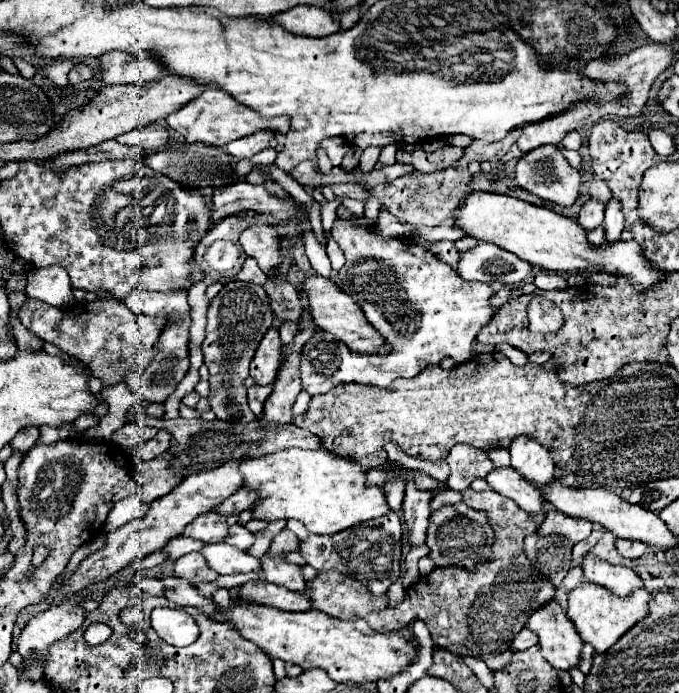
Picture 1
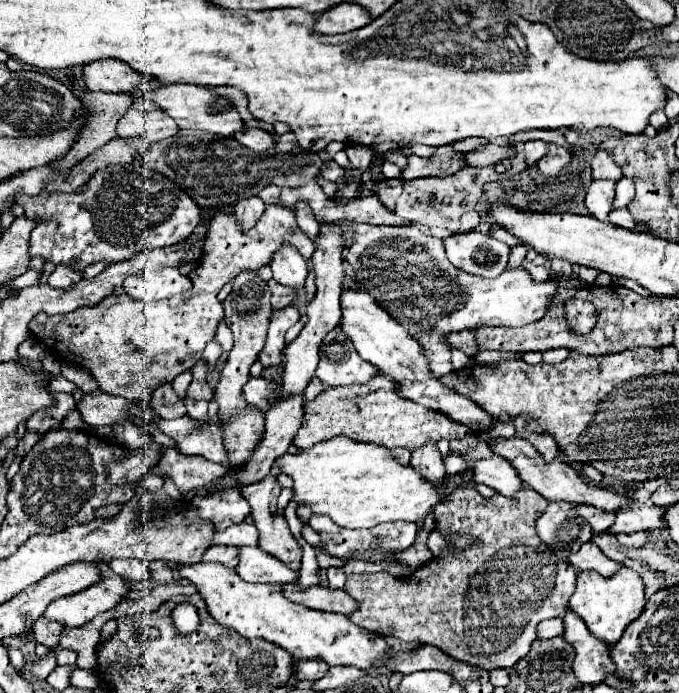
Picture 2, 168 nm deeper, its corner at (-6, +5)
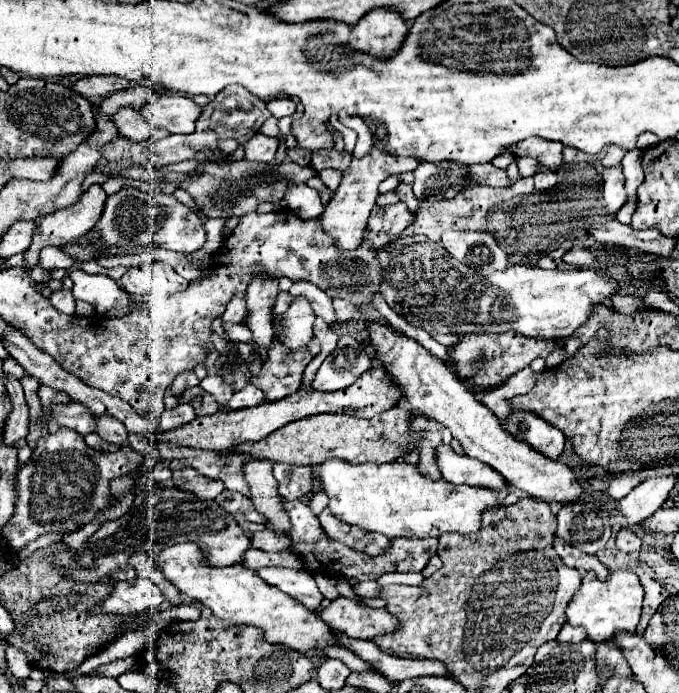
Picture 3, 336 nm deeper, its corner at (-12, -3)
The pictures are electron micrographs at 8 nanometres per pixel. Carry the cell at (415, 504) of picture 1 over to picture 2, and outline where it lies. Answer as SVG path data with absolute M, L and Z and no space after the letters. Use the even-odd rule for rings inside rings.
M426 444L418 450L414 450L410 466L416 472L422 472L422 476L426 476L426 480L430 480L430 484L438 484L438 480L444 480L444 476L446 476L442 456L434 444Z

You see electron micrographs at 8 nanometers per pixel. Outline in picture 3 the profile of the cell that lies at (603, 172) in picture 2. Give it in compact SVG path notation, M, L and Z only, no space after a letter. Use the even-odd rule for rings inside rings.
M608 146L608 152L606 152L606 156L604 156L604 160L602 160L602 166L620 166L620 160L622 160L622 156L624 156L626 152L624 152L624 148L616 148L616 146Z

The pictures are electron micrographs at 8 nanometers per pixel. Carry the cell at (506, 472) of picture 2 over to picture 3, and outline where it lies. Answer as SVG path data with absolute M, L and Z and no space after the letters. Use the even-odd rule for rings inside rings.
M440 444L440 448L436 448L436 464L444 480L452 484L482 486L482 488L492 488L496 492L510 490L506 480L502 480L502 476L496 474L496 470L482 464L480 460L458 456L448 444Z

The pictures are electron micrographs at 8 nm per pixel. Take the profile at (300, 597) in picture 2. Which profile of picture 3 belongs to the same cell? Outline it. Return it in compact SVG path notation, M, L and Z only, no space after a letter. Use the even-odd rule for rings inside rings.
M342 596L332 600L328 608L320 610L320 618L332 626L332 630L362 640L374 640L376 636L396 632L398 628L396 616L388 610L376 610Z

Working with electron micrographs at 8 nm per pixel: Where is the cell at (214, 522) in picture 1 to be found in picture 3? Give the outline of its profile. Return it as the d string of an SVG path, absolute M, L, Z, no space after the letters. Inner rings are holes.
M224 490L224 492L216 498L216 502L218 502L226 512L230 512L230 514L240 512L240 514L244 514L244 516L246 516L246 520L250 520L250 522L266 524L264 516L262 516L260 512L256 512L256 508L254 508L252 500L250 500L250 498L246 498L246 496L242 496L242 494L238 494L238 492Z

